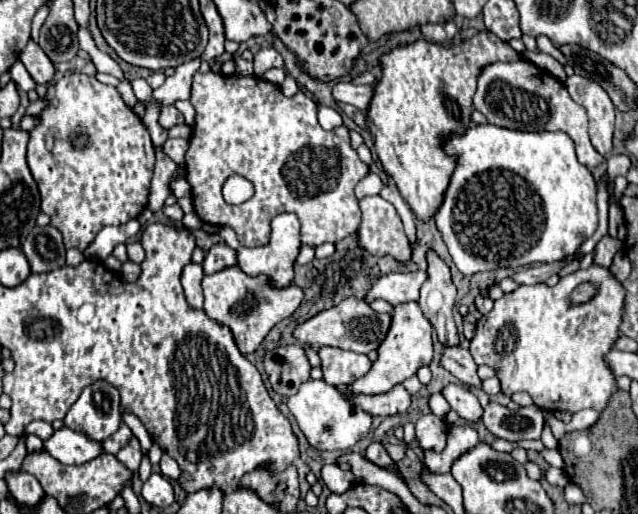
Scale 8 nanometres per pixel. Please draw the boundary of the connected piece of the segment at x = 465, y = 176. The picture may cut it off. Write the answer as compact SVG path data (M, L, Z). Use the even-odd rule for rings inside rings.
M486 123L470 127L462 137L450 135L444 149L450 155L456 153L460 159L450 179L450 187L444 193L444 203L434 219L456 267L464 275L498 269L500 259L502 267L514 269L530 263L560 261L564 255L572 255L572 251L596 231L596 181L592 173L578 163L574 143L566 133L526 133Z

